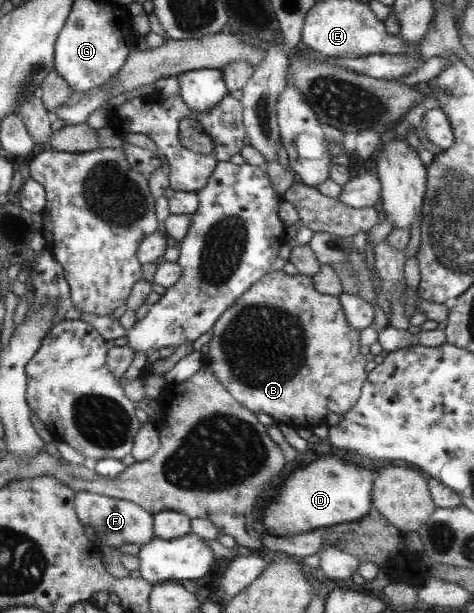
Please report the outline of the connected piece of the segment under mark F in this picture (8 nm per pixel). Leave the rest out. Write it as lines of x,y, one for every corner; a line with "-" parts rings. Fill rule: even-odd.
75,491
73,499
75,516
82,525
89,525
95,535
100,539
100,544
118,549
126,543
135,543
141,549
143,544
147,544
153,535
152,515
141,509
139,505
125,499
107,497
107,495
97,495
89,491

